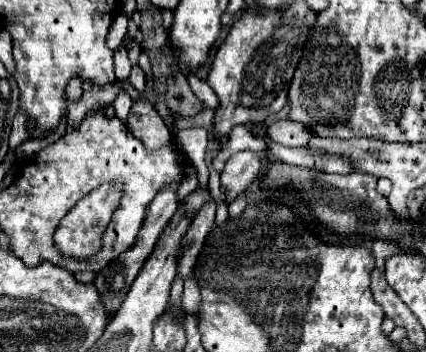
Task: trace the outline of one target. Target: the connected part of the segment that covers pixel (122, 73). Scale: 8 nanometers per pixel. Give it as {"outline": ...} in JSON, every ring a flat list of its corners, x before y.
{"outline":[[121,45,115,49,115,77,119,81,125,81,131,71,131,61,127,59,127,49]]}

